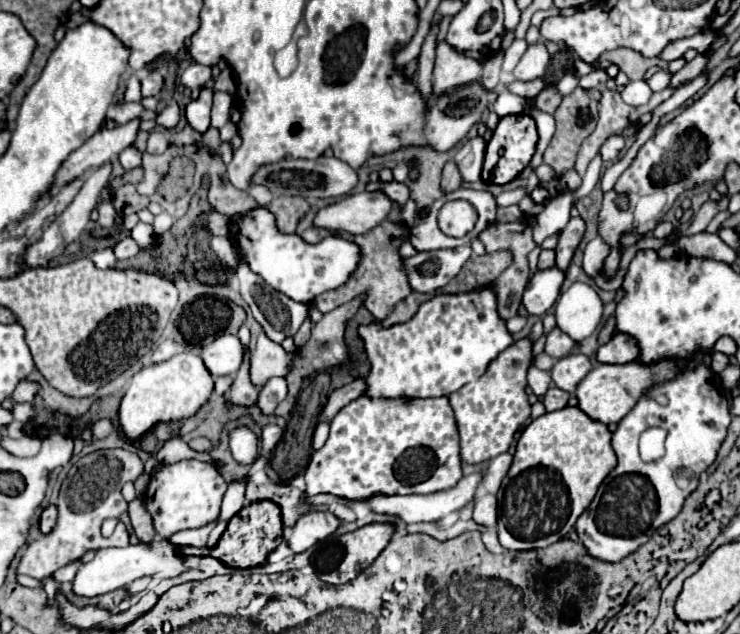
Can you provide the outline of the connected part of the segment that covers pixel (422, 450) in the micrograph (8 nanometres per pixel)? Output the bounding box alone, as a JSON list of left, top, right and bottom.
[304,395,462,501]

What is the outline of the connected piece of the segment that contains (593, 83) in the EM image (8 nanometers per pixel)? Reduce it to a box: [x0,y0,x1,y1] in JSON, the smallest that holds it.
[580,69,608,89]

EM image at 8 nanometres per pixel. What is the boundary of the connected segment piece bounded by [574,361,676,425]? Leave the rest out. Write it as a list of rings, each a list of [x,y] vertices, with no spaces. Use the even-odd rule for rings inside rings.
[[[636,361],[626,365],[598,365],[580,381],[574,395],[578,399],[578,409],[582,409],[592,421],[610,425],[618,423],[652,383],[672,379],[672,375],[676,375],[676,371],[672,371],[668,363],[664,363],[664,367],[640,367]]]

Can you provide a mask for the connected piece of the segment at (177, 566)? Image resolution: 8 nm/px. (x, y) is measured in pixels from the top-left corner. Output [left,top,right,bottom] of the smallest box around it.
[72,541,196,597]

